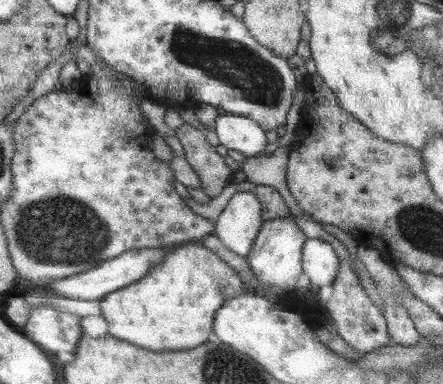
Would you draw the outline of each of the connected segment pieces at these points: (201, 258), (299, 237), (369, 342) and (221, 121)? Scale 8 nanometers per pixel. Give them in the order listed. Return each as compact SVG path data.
M192 242L170 248L163 261L146 277L110 293L99 303L104 318L109 322L109 333L112 336L155 352L180 352L179 350L196 348L212 340L218 311L227 300L241 295L242 288L244 280L232 266L228 266L200 242Z
M290 214L290 216L263 221L251 251L246 256L249 267L262 286L274 286L278 290L291 289L303 273L303 246L308 238L298 228L294 219L295 217Z
M342 260L338 276L331 284L333 292L329 298L329 305L324 308L324 312L330 314L331 320L334 322L335 332L354 350L366 354L374 349L394 345L395 342L393 341L394 338L387 331L387 322L382 310L370 301L360 282L353 268L348 265L346 260Z
M220 115L212 126L220 139L220 145L237 150L246 157L262 155L268 144L263 127L255 119L244 115Z

